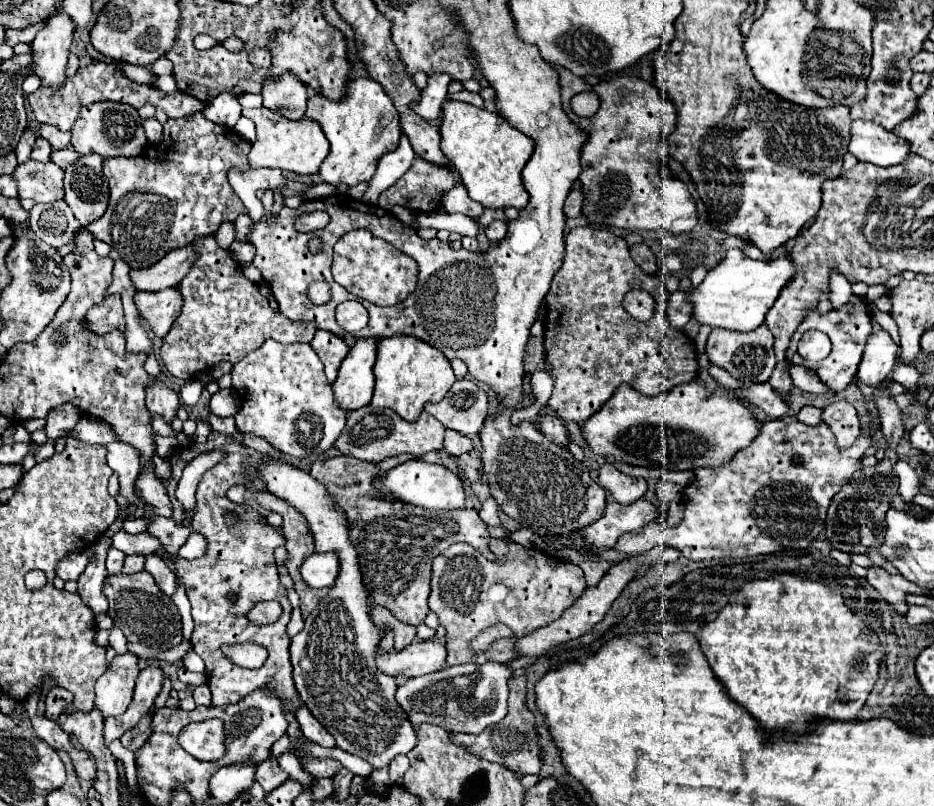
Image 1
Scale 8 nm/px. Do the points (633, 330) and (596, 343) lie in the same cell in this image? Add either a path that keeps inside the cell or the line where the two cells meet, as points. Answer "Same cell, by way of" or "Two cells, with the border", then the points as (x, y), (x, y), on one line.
Same cell, by way of (619, 341)

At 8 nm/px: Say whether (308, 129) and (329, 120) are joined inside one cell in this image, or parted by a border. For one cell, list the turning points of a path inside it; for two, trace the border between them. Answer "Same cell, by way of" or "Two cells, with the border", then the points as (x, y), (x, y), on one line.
Two cells, with the border (305, 117), (319, 122), (328, 142), (330, 142), (329, 154), (324, 162), (322, 162), (318, 173)

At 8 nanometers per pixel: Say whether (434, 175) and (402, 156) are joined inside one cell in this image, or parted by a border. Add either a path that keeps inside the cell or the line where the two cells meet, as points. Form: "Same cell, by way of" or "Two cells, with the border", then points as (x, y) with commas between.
Two cells, with the border (376, 204), (378, 196), (410, 170), (417, 155)

